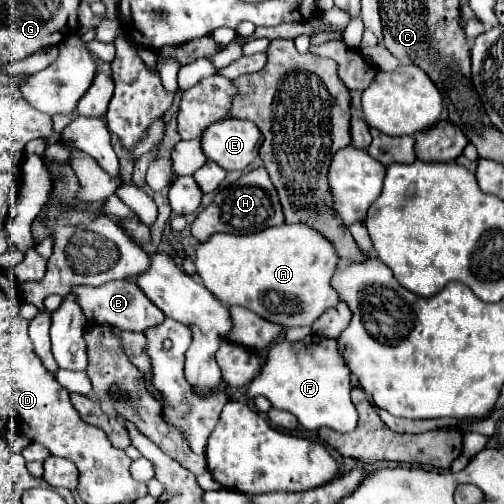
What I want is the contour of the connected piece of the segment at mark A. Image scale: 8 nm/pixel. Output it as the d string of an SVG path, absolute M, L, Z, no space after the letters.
M282 224L244 236L212 234L196 246L194 254L196 274L222 304L244 306L286 328L310 326L324 310L338 304L338 294L334 294L330 286L336 262L334 246L330 246L322 234L316 234L314 228L302 224Z

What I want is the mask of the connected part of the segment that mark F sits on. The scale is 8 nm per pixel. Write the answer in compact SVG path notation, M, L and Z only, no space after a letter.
M308 336L300 342L276 342L268 350L260 374L252 380L248 396L266 396L274 408L292 412L306 430L326 426L338 432L352 432L358 424L358 414L350 400L350 386L350 370L346 370L336 340Z

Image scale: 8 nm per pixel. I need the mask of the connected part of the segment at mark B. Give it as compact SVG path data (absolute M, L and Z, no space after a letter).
M118 280L118 282L108 282L102 286L72 286L70 294L74 294L76 302L80 304L86 320L96 322L96 324L110 324L110 326L118 326L120 330L134 330L134 332L142 332L146 330L146 326L158 326L158 322L164 320L164 314L158 306L154 306L146 294L134 286L134 282L126 282L126 280Z

